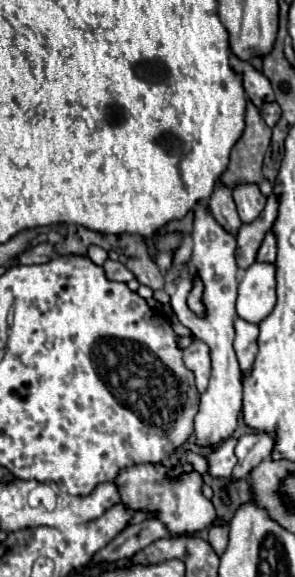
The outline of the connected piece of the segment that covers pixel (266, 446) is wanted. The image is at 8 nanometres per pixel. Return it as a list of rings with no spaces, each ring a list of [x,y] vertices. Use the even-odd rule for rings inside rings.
[[[254,431],[242,435],[236,445],[238,465],[232,471],[234,479],[244,479],[252,467],[256,467],[262,459],[268,459],[276,447],[276,435],[268,431]]]

